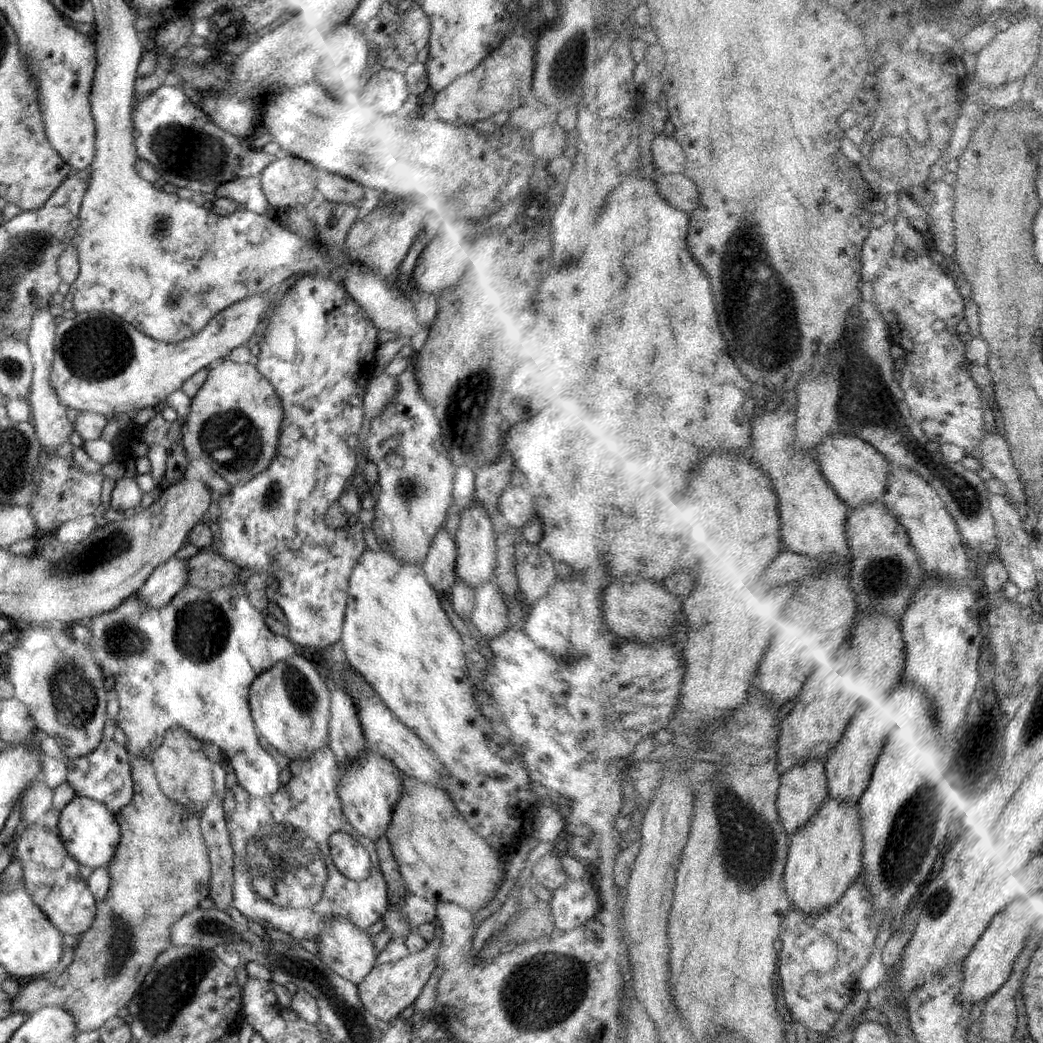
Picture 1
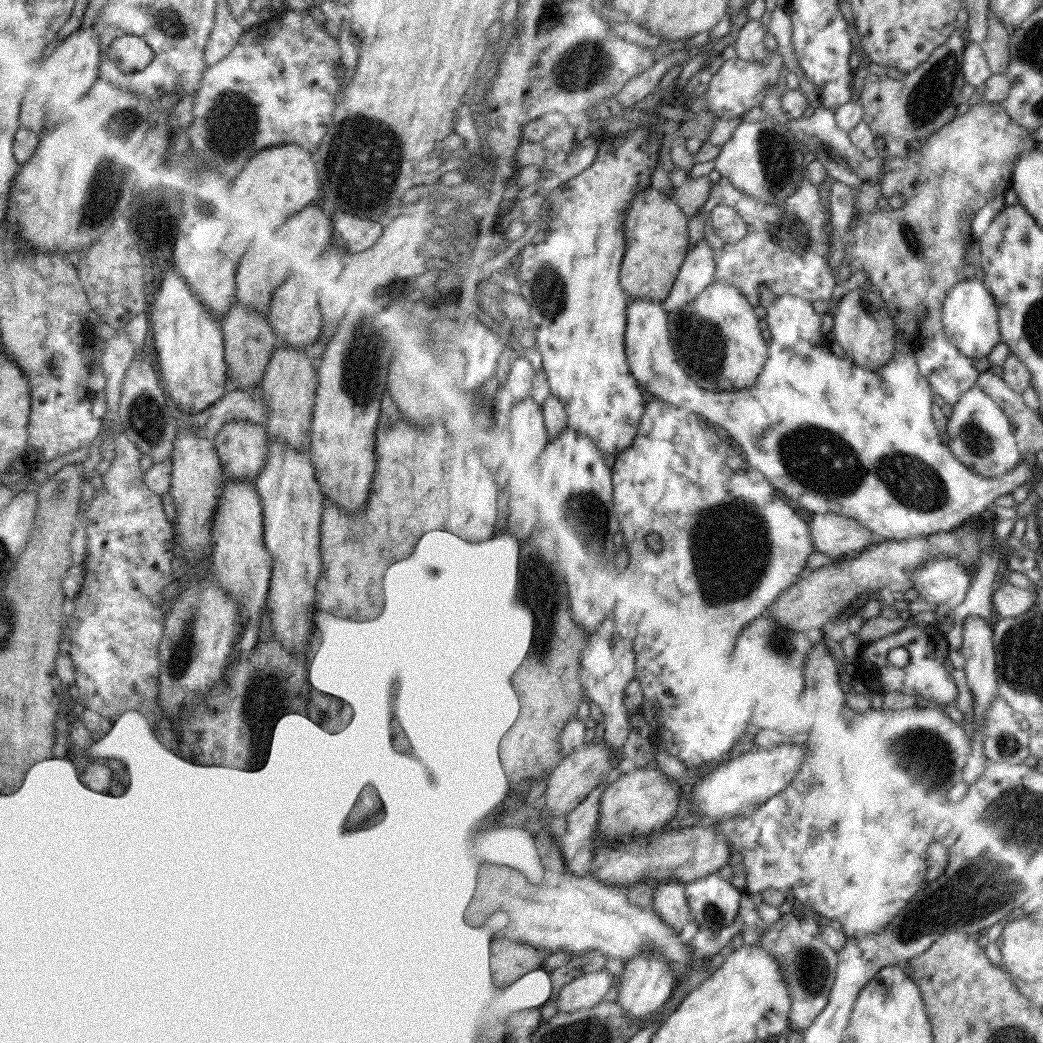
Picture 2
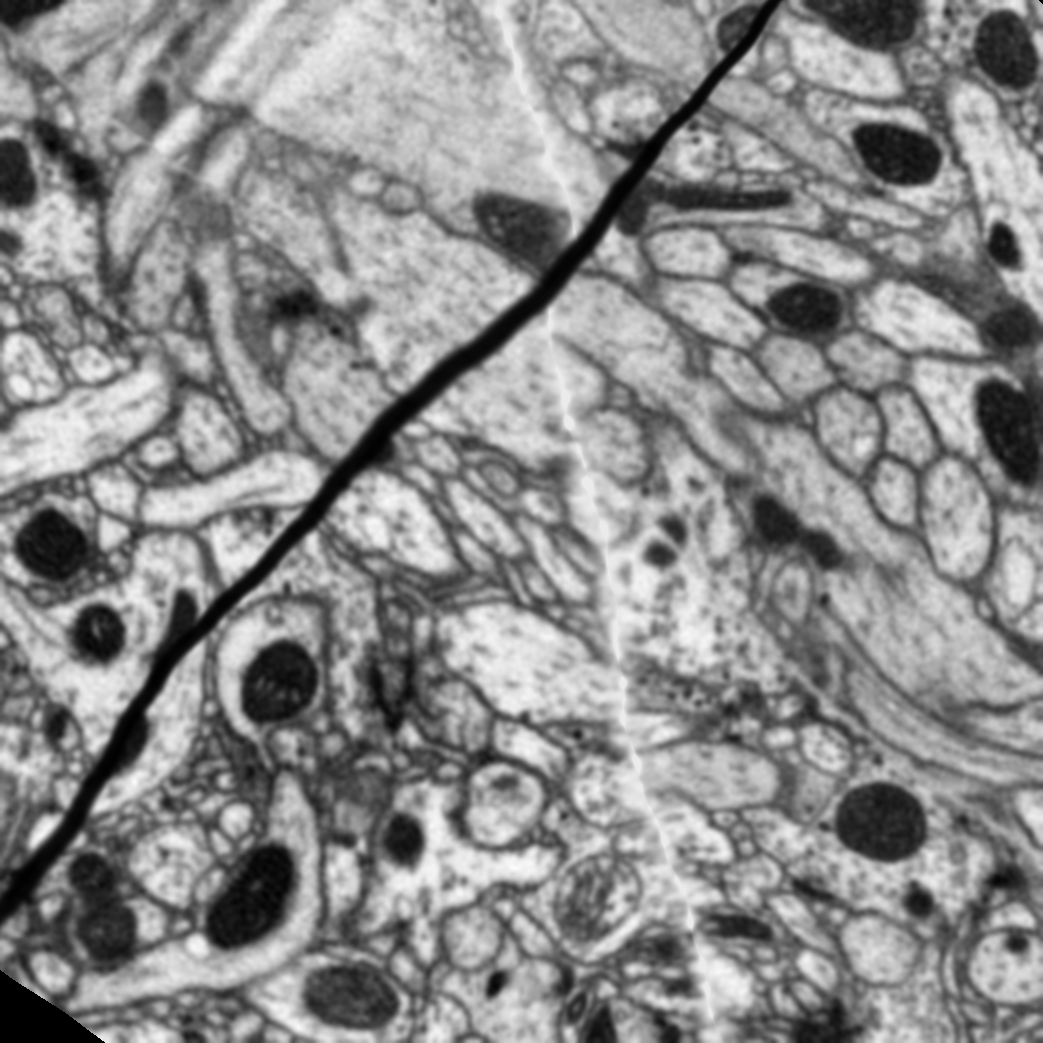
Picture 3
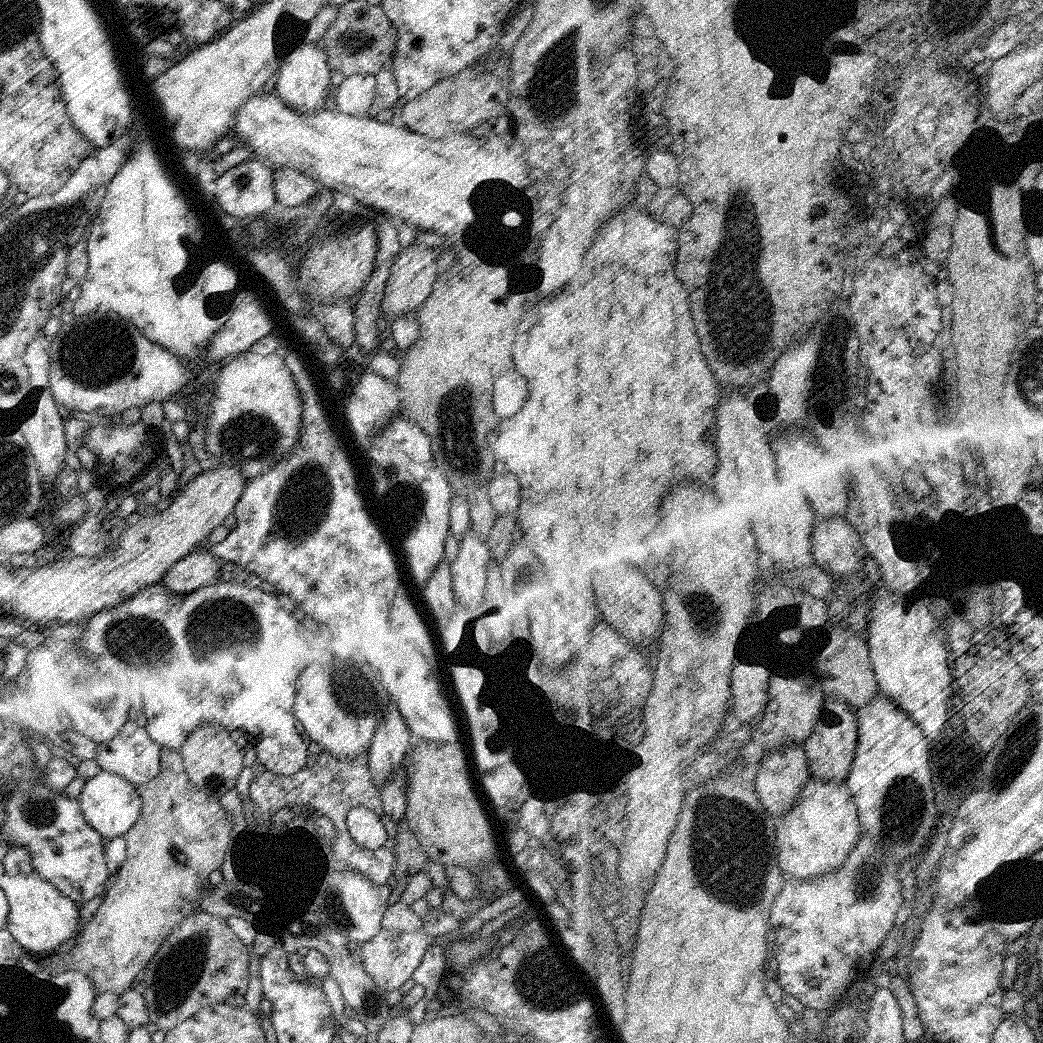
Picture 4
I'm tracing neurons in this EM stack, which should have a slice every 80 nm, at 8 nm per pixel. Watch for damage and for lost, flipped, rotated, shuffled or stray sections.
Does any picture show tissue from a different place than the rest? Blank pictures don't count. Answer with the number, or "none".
none

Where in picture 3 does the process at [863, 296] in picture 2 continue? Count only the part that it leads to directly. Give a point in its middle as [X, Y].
[475, 938]

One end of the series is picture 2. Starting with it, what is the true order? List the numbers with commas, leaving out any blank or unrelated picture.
2, 4, 1, 3

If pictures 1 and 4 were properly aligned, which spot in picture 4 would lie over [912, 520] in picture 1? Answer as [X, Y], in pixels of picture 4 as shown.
[879, 553]

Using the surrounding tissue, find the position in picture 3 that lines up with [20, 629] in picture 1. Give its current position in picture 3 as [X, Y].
[265, 991]

